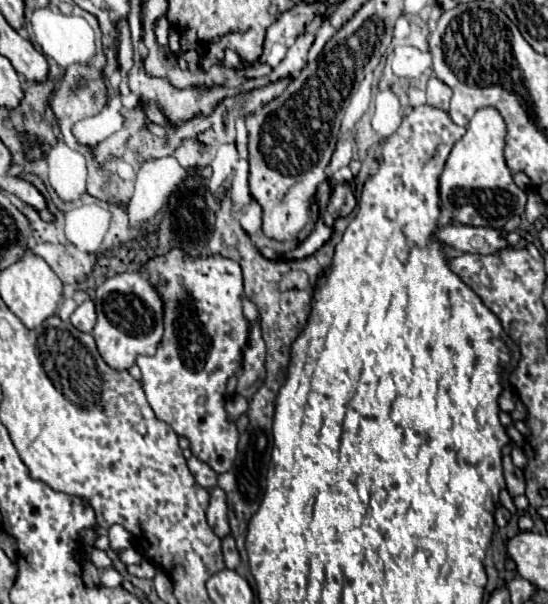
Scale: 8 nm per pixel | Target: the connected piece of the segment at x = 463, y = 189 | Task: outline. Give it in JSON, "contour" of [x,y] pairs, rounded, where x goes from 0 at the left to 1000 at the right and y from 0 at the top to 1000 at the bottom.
{"contour":[[[903,179],[874,182],[856,209],[849,225],[827,242],[808,288],[801,295],[801,328],[805,344],[823,351],[823,361],[838,371],[863,371],[914,381],[922,364],[958,351],[962,325],[940,308],[929,278],[918,262],[922,242],[922,202]]]}

